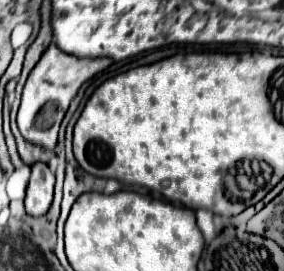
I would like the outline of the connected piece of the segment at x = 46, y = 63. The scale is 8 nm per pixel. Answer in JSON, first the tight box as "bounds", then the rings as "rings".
{"bounds":[18,41,112,149],"rings":[[[52,41],[52,45],[44,51],[42,59],[36,63],[36,67],[30,71],[28,81],[24,85],[22,103],[18,109],[18,127],[22,135],[36,145],[42,145],[46,149],[54,149],[58,141],[58,129],[64,119],[64,113],[68,111],[70,101],[76,97],[82,83],[92,79],[96,73],[104,71],[112,65],[112,59],[108,57],[96,57],[96,59],[84,59],[70,53],[64,53],[58,49],[58,45]]]}

